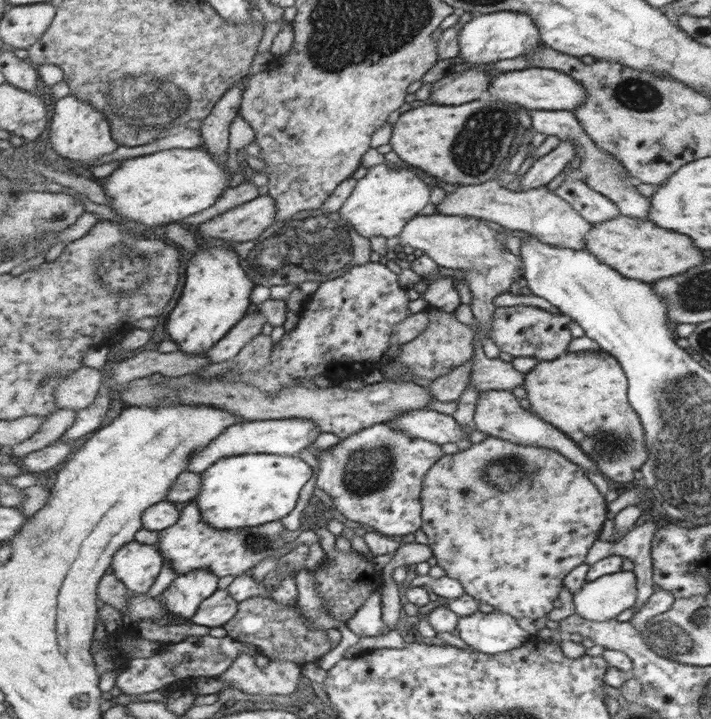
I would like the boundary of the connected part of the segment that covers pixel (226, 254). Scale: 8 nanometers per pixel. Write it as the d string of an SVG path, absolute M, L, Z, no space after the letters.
M208 241L187 266L187 282L166 321L166 330L177 348L188 354L212 349L245 318L255 282L243 270L239 254L223 241Z

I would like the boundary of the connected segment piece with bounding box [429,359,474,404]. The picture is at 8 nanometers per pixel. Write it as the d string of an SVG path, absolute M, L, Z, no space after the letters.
M469 360L463 366L456 366L443 376L438 376L429 384L429 392L433 392L432 398L439 402L451 402L457 400L468 384L469 369L474 362Z

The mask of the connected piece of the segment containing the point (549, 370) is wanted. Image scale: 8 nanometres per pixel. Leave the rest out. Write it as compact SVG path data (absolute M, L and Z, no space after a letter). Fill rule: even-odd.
M605 351L565 352L562 356L538 363L524 374L522 387L525 389L525 402L537 416L545 416L549 424L571 437L586 456L596 462L599 473L606 480L613 482L629 482L633 478L633 470L639 471L641 465L648 460L648 450L645 448L644 429L637 413L625 400L625 375L621 364Z

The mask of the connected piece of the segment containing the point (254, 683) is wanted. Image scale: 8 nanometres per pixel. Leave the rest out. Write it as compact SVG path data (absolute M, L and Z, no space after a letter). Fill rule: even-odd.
M241 653L237 660L218 678L231 684L247 694L282 694L295 696L299 692L299 678L303 675L303 666L295 662L269 661L265 667L257 666L255 655L251 653Z

